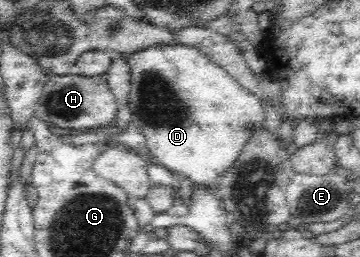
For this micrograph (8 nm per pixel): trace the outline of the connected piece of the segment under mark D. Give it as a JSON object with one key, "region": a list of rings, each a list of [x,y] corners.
{"region":[[[179,43],[171,45],[152,45],[137,53],[131,54],[128,57],[128,64],[130,67],[130,89],[127,107],[129,107],[132,119],[135,119],[135,123],[139,125],[141,134],[143,134],[145,140],[147,140],[147,160],[154,165],[159,165],[164,169],[171,170],[176,177],[189,178],[191,182],[198,185],[198,187],[212,187],[214,192],[217,193],[219,191],[219,188],[217,188],[217,179],[225,173],[225,170],[233,169],[233,162],[240,154],[241,149],[244,148],[245,142],[249,139],[251,132],[255,128],[259,128],[259,130],[265,129],[263,127],[265,109],[262,107],[261,102],[252,93],[249,93],[248,89],[241,87],[241,85],[228,74],[227,70],[221,69],[221,66],[213,63],[210,57],[207,57],[193,46],[186,46]]]}

